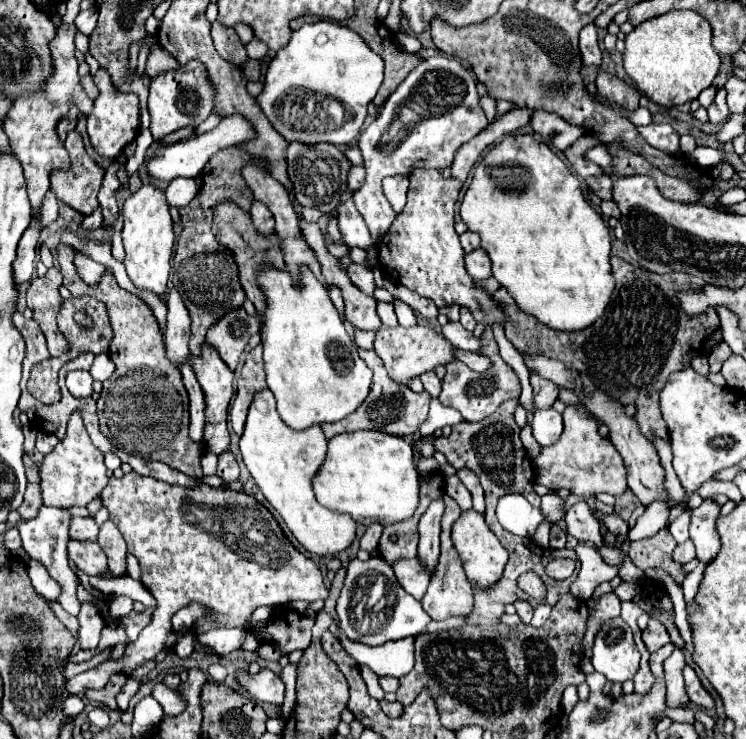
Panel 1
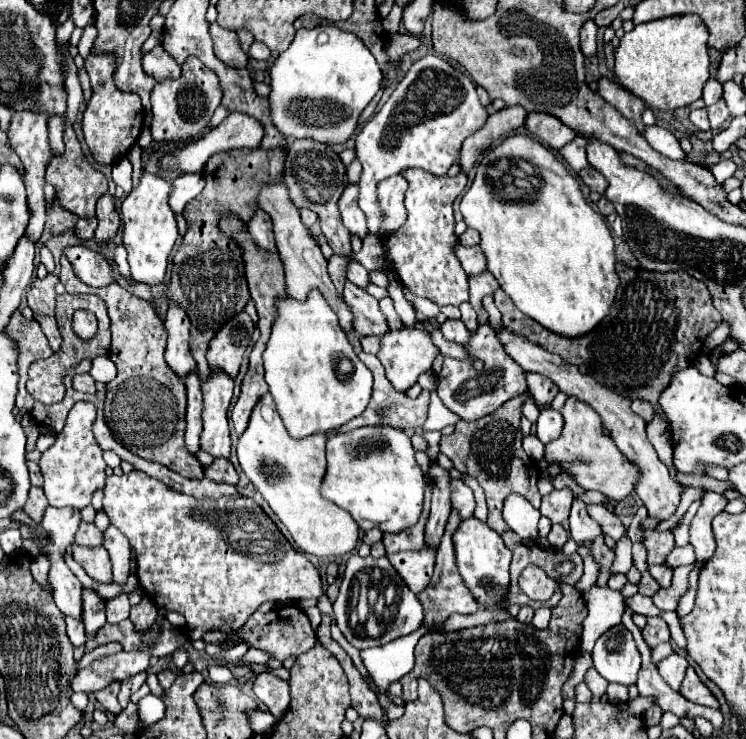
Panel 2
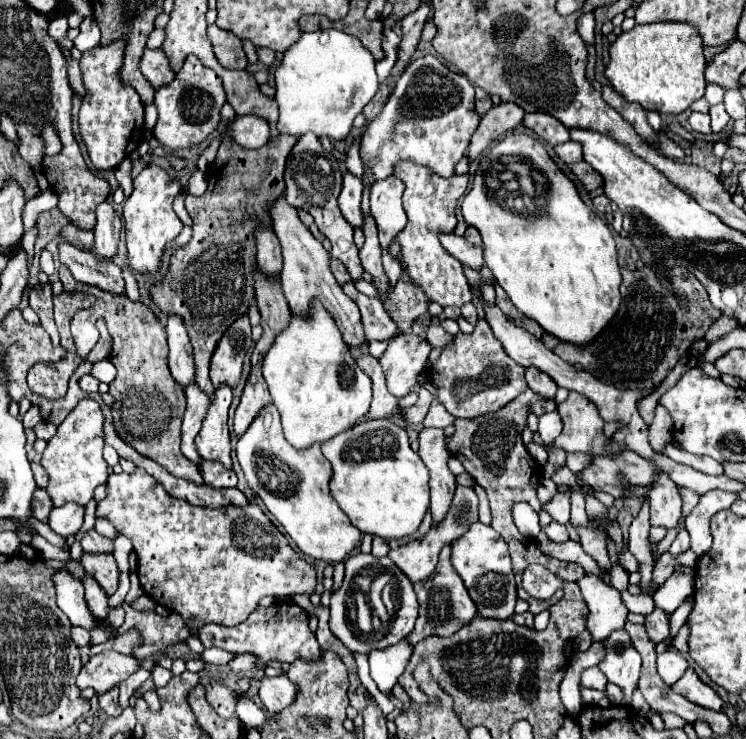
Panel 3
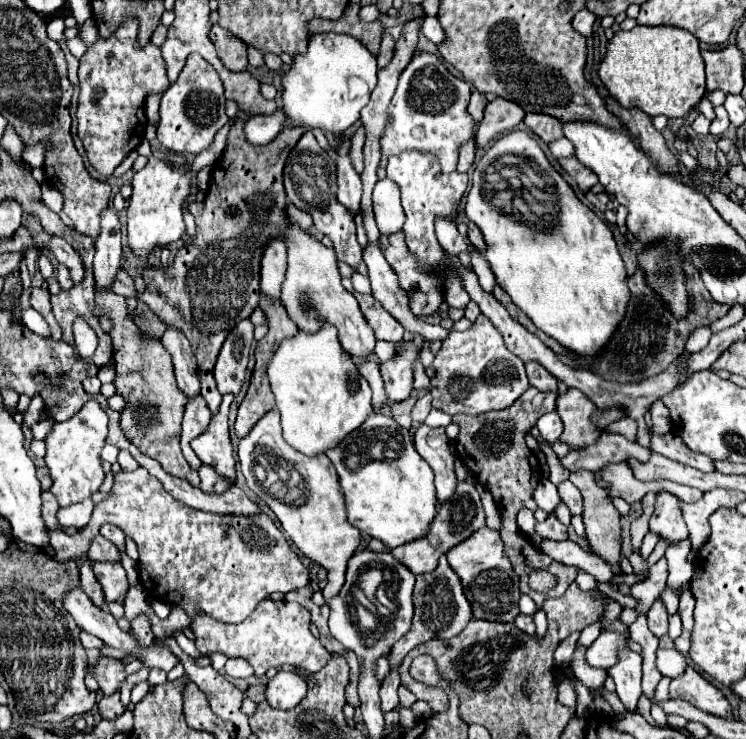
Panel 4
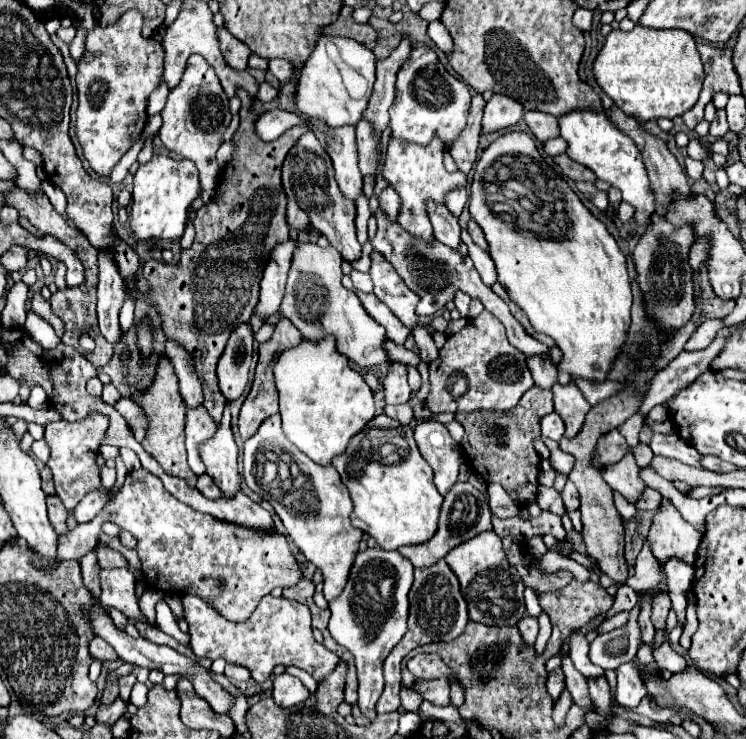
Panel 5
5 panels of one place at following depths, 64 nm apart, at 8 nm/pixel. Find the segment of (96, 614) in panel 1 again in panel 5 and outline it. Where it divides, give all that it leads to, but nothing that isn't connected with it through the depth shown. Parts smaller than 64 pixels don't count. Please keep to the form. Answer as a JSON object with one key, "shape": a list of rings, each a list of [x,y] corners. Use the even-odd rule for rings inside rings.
{"shape":[[[90,550],[82,560],[82,578],[84,578],[84,586],[98,598],[100,596],[100,582],[98,582],[98,574],[100,574],[100,566],[96,560],[96,550]]]}

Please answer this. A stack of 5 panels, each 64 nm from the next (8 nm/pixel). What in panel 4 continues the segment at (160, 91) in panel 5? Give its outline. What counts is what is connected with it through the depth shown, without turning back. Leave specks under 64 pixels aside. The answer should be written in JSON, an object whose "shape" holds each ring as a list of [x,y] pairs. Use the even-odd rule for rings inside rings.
{"shape":[[[150,94],[150,96],[146,98],[146,118],[148,118],[148,122],[158,120],[160,100],[162,100],[162,94]]]}

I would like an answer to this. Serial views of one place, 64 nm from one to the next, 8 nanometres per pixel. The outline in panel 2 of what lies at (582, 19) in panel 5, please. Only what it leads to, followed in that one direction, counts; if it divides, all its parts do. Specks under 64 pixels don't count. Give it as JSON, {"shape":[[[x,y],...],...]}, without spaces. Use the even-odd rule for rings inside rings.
{"shape":[[[586,20],[582,26],[584,28],[580,30],[580,46],[586,56],[592,56],[596,54],[596,24],[594,20]]]}

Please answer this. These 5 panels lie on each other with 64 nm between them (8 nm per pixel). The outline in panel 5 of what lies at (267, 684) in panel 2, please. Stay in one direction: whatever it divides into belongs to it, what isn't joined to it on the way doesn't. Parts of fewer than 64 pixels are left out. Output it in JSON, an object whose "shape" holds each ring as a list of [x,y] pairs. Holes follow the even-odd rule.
{"shape":[[[284,672],[282,676],[274,678],[272,698],[276,700],[278,706],[290,708],[290,706],[296,706],[296,704],[304,702],[308,696],[310,696],[308,688],[296,676],[290,676],[290,674]]]}

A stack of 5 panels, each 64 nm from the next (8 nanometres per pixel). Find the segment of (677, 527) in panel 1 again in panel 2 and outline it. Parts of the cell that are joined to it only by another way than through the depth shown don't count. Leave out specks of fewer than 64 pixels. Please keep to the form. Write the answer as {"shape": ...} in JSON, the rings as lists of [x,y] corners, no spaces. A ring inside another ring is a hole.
{"shape":[[[694,502],[690,508],[688,508],[686,511],[686,516],[683,516],[680,524],[674,530],[673,535],[675,545],[677,547],[686,546],[686,544],[689,544],[689,527],[694,514],[696,514],[696,502]]]}

